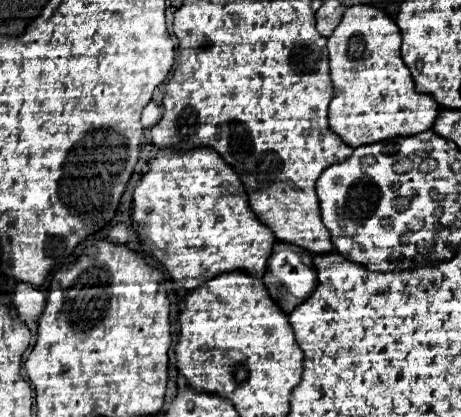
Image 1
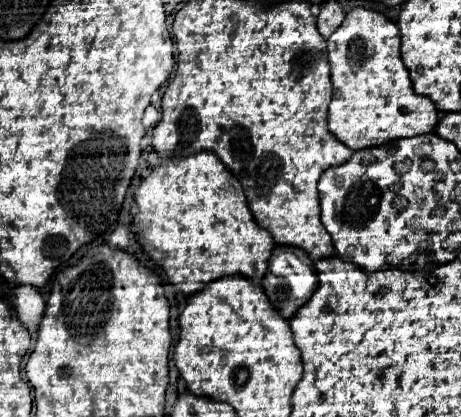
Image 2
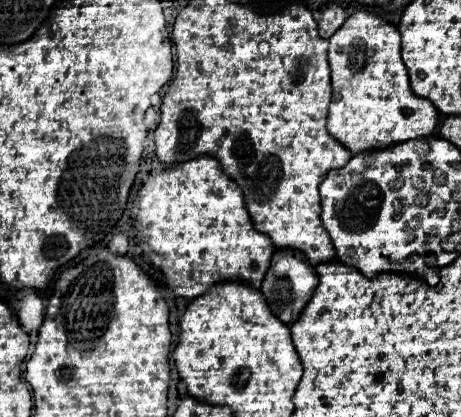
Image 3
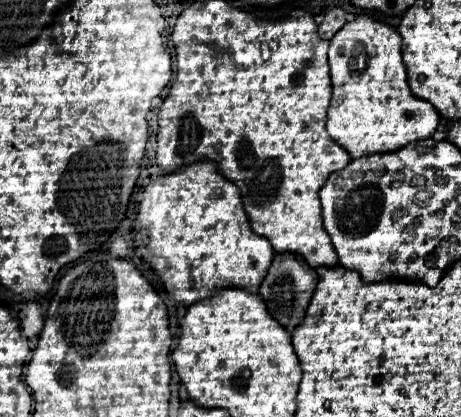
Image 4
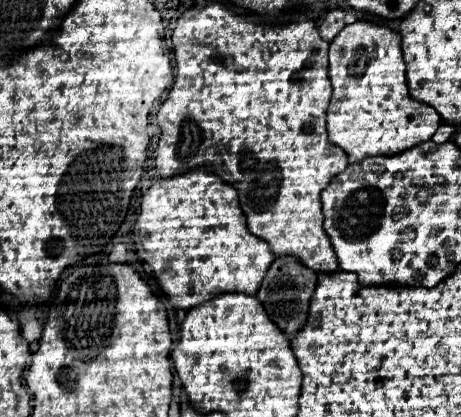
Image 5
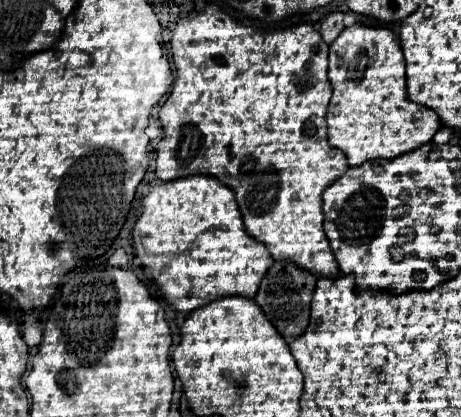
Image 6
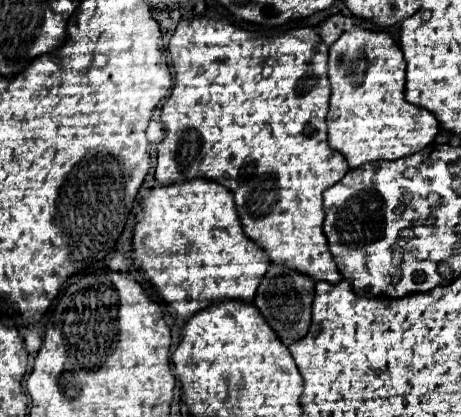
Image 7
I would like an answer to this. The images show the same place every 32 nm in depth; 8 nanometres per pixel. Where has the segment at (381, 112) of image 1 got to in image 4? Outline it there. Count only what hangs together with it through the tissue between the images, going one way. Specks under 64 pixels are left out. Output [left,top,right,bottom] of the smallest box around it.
[326,14,440,160]

